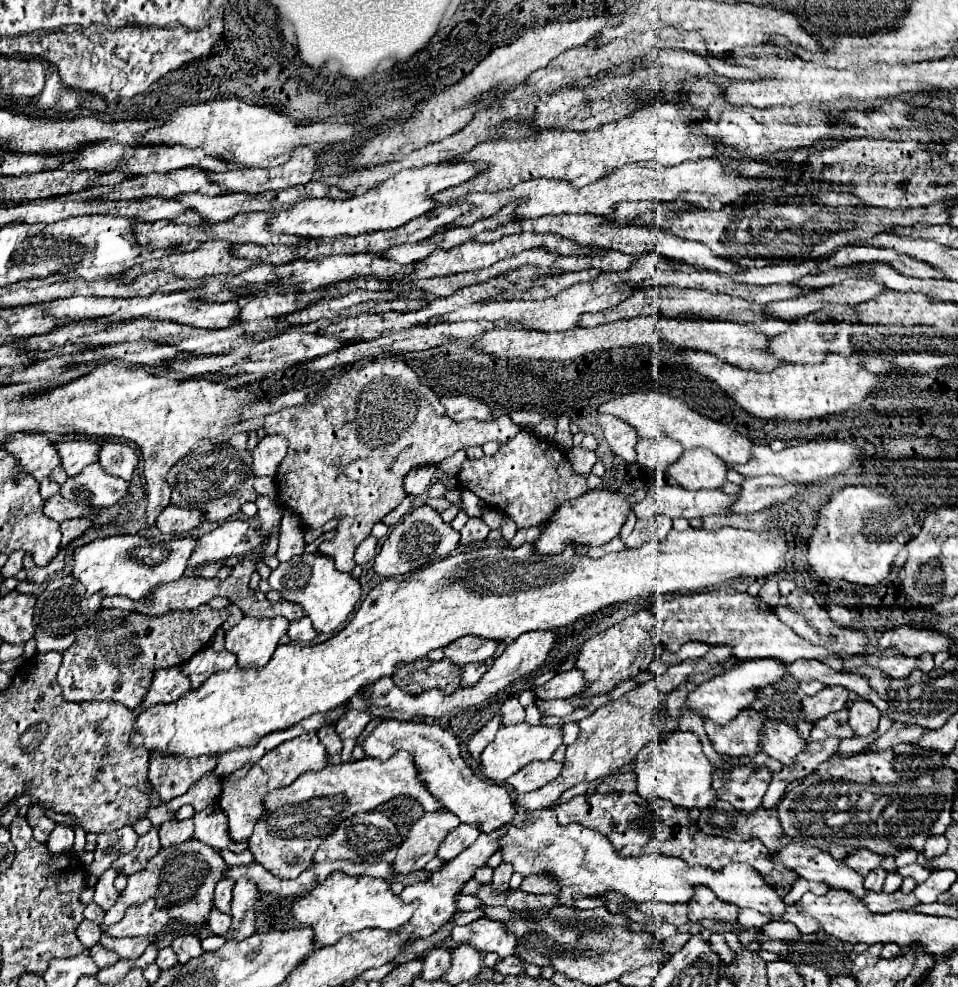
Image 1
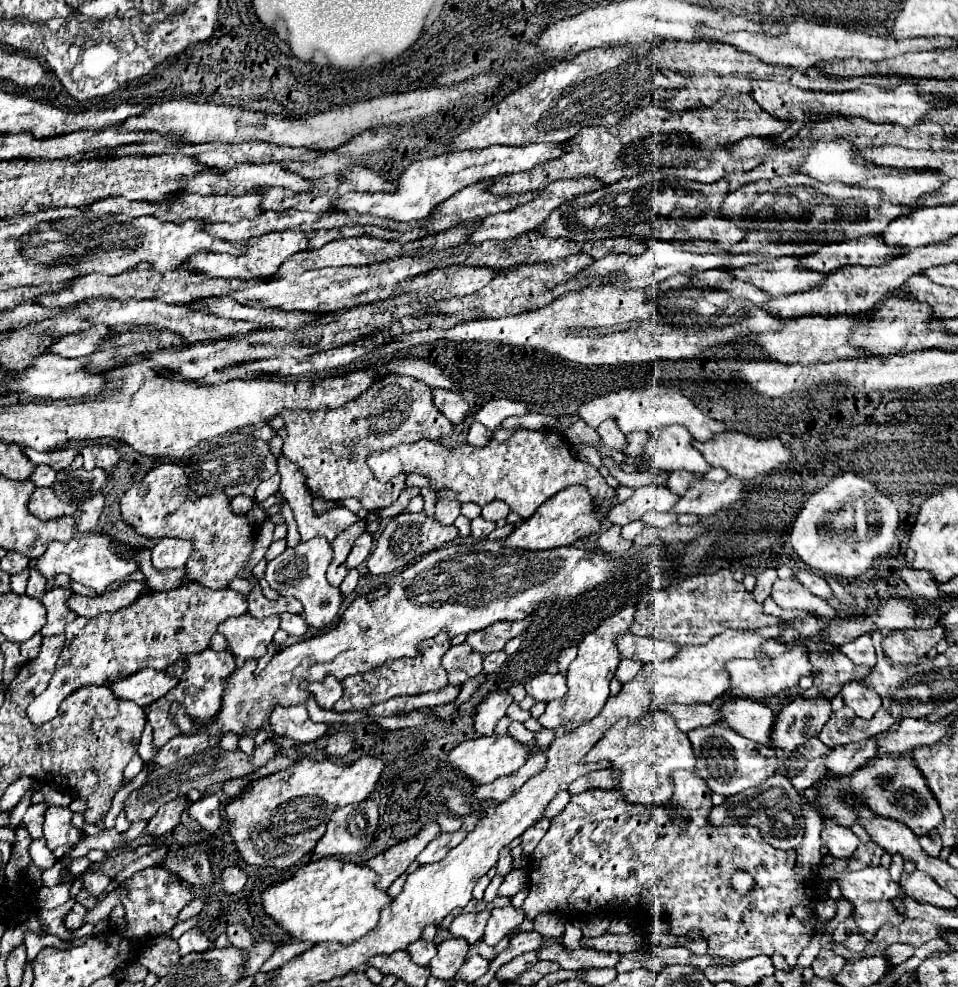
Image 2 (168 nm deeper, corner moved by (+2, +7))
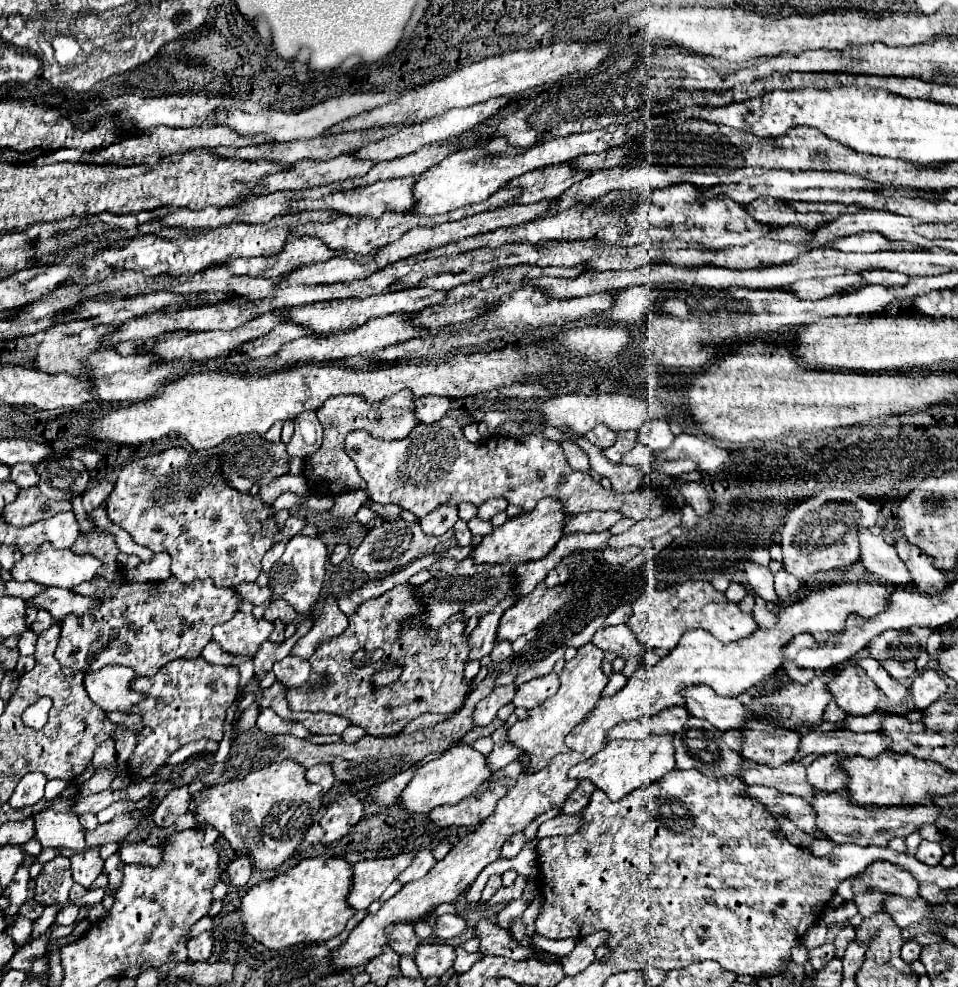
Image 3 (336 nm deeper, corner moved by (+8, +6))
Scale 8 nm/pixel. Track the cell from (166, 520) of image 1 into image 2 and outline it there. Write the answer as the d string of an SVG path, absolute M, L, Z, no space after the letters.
M172 461L158 463L140 483L130 487L120 499L120 513L124 523L134 527L136 533L146 539L190 539L194 545L184 569L188 579L210 589L224 589L232 579L240 577L240 571L250 561L258 533L258 529L248 523L246 515L236 515L232 511L228 495L196 495L188 487L186 467Z

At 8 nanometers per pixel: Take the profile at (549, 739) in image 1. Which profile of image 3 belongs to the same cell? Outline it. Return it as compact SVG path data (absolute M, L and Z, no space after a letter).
M468 744L452 746L440 758L424 764L408 782L408 786L402 790L398 800L406 810L418 812L418 814L428 814L442 804L456 804L468 798L470 794L474 794L474 790L492 776L492 770L488 768L486 760L488 758L484 754L480 754Z

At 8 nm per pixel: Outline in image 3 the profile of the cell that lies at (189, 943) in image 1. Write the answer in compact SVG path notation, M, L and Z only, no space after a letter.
M202 932L200 936L196 938L190 938L186 942L186 948L188 948L188 960L192 962L202 962L202 960L208 960L210 952L212 952L212 934L210 932Z

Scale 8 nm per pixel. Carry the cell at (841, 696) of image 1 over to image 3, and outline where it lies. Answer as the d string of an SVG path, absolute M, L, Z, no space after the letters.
M766 718L750 720L750 730L742 730L742 734L746 740L742 746L744 758L772 768L792 760L802 738L800 732L776 726Z

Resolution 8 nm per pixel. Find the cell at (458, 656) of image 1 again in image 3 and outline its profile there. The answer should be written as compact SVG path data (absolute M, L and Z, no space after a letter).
M538 584L530 594L522 596L512 608L508 608L502 614L496 632L496 642L504 640L514 642L516 638L528 634L568 600L570 600L568 586L546 588L544 584Z

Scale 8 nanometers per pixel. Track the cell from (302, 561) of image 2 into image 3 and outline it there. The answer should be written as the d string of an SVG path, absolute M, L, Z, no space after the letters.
M294 536L286 544L286 552L282 558L272 566L268 572L268 586L272 590L272 600L284 598L298 614L312 616L316 612L320 594L322 594L322 582L324 582L324 564L326 564L328 550L322 540L310 538L310 536Z

